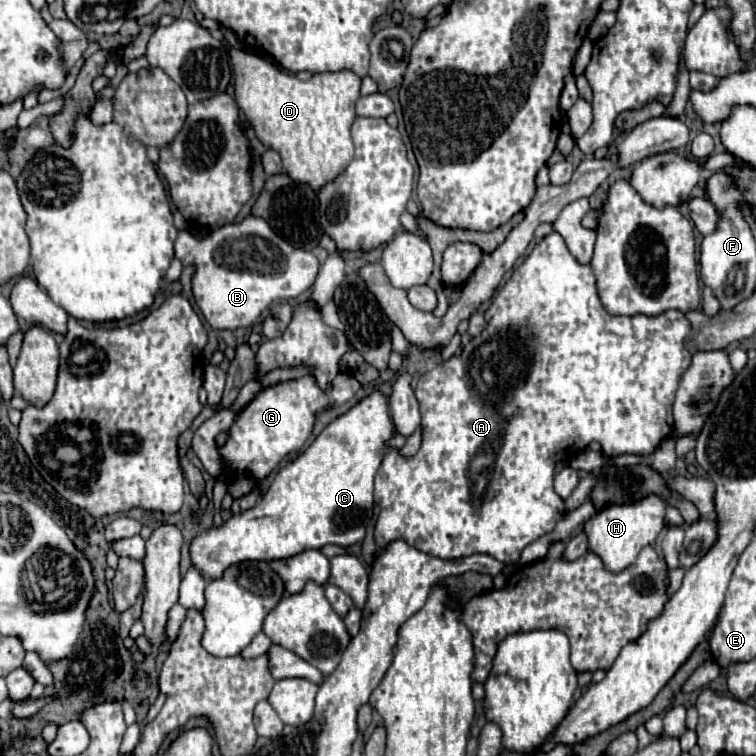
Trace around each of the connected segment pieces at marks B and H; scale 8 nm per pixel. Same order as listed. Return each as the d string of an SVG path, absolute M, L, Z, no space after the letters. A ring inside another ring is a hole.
M254 215L246 217L242 223L212 229L206 237L194 237L188 231L180 231L174 243L174 255L182 261L182 265L196 267L192 275L192 293L212 329L238 329L252 325L272 301L290 299L304 293L314 283L320 265L312 253L288 245L270 229L270 225L266 225L266 221L262 221L262 217Z
M654 493L650 497L644 497L642 501L634 501L634 505L608 505L584 523L584 531L588 533L588 549L602 557L608 571L618 573L634 563L642 547L654 543L664 527L664 513L666 501L654 497Z

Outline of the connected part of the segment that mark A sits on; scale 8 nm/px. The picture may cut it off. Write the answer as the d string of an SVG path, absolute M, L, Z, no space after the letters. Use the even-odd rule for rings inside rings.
M548 233L532 249L532 253L526 257L526 261L514 271L512 279L496 293L496 297L494 297L492 305L486 309L484 317L486 317L484 329L492 329L492 337L496 337L498 333L506 333L506 331L514 333L512 341L518 345L518 351L522 353L524 361L528 363L526 379L522 383L510 387L510 391L506 393L506 397L502 397L502 401L498 405L488 405L474 391L472 379L468 377L468 361L466 361L468 353L466 351L460 357L452 357L448 361L442 361L430 373L420 377L420 381L416 385L416 397L420 403L422 427L424 427L422 447L412 457L402 455L398 449L388 451L388 455L384 457L384 461L376 473L376 479L374 479L374 499L380 505L380 517L376 521L376 533L374 533L378 549L384 549L394 539L402 539L408 545L414 545L418 551L440 557L440 559L458 559L458 557L468 557L468 555L476 555L476 553L486 553L498 561L518 561L522 549L528 543L536 541L538 537L550 533L554 529L554 525L566 513L564 499L558 497L558 493L554 491L554 463L558 459L556 455L560 449L570 449L574 445L576 445L576 449L578 447L584 449L592 441L598 441L602 445L602 451L606 457L616 457L622 453L646 453L648 455L660 445L662 439L666 439L674 431L674 419L672 419L674 393L678 389L678 377L682 377L682 373L690 367L690 357L692 357L688 353L688 349L684 347L684 339L690 333L690 321L686 319L684 313L678 313L678 311L666 311L666 313L660 313L658 317L646 317L646 315L630 315L628 317L628 315L606 313L606 309L602 307L602 301L598 297L598 291L596 291L596 277L592 273L592 267L578 263L578 259L566 249L566 243L558 233ZM474 461L482 461L482 465L486 465L486 489L482 489L482 493L474 493Z

